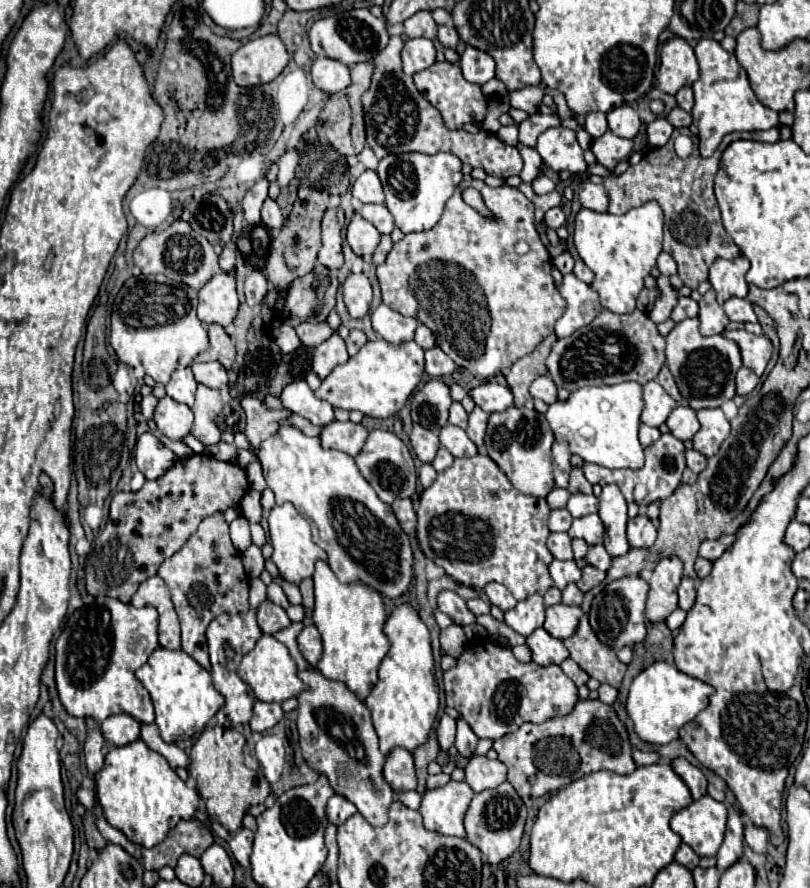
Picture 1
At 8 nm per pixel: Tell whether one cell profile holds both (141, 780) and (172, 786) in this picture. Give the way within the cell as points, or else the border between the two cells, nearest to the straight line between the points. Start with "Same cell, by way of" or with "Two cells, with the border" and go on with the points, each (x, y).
Same cell, by way of (147, 772)

